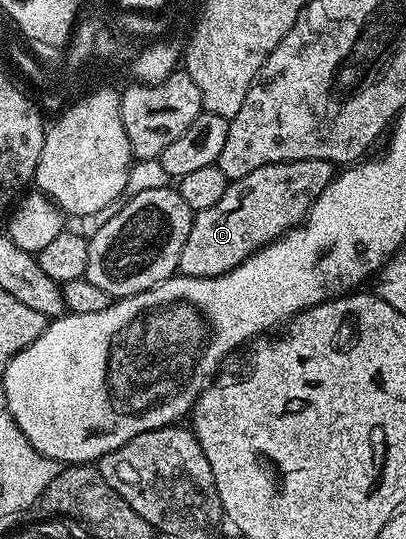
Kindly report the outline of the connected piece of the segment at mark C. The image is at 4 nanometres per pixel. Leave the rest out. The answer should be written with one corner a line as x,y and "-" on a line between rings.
291,160
285,164
262,166
241,180
229,183
226,194
206,210
192,217
186,246
182,246
182,258
178,269
181,276
224,276
233,272
243,260
249,260
265,244
280,239
284,233
296,227
312,209
312,203
323,194
334,179
334,165
325,160

